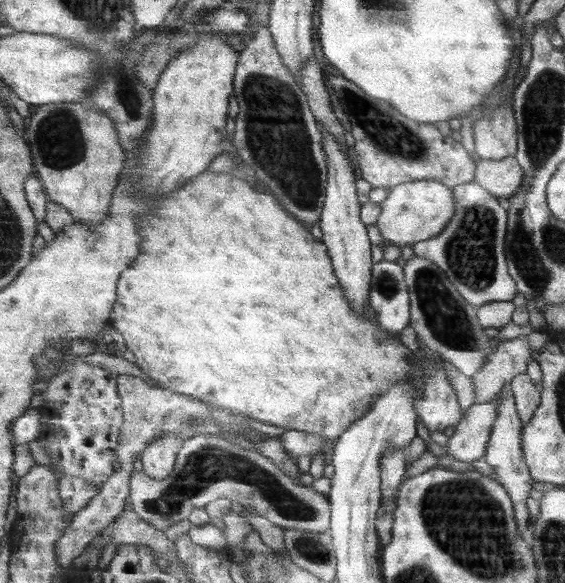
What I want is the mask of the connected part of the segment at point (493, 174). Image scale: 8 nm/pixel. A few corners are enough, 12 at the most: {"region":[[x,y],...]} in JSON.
{"region":[[475,156],[475,181],[509,199],[523,185],[518,157]]}

